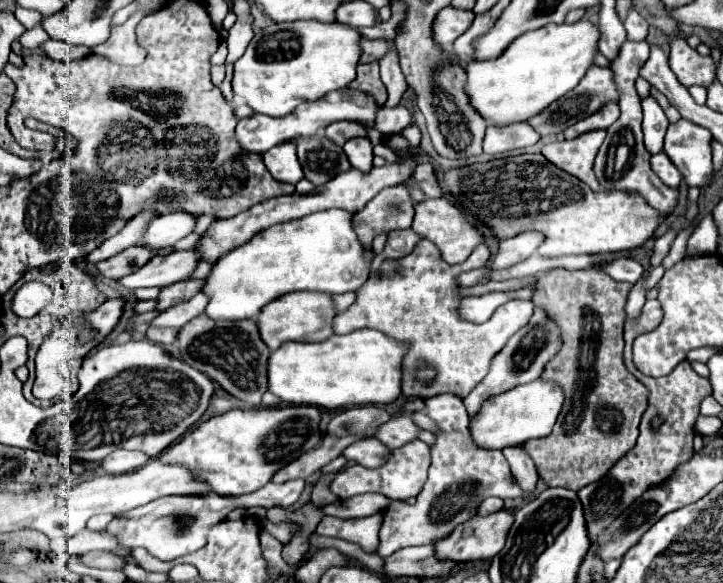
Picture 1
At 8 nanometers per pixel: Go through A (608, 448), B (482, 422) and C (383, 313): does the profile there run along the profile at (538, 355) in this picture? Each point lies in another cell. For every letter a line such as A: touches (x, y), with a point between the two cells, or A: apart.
A: touches (560, 331)
B: touches (503, 393)
C: touches (500, 352)

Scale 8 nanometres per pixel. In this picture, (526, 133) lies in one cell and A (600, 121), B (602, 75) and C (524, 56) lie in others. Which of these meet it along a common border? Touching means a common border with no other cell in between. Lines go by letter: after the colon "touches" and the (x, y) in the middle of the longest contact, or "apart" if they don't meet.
A: apart
B: touches (534, 129)
C: touches (507, 123)

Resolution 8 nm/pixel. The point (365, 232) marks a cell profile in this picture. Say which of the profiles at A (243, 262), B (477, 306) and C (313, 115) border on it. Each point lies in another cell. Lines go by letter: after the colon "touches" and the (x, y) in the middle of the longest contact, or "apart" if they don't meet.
A: touches (357, 234)
B: apart
C: apart

